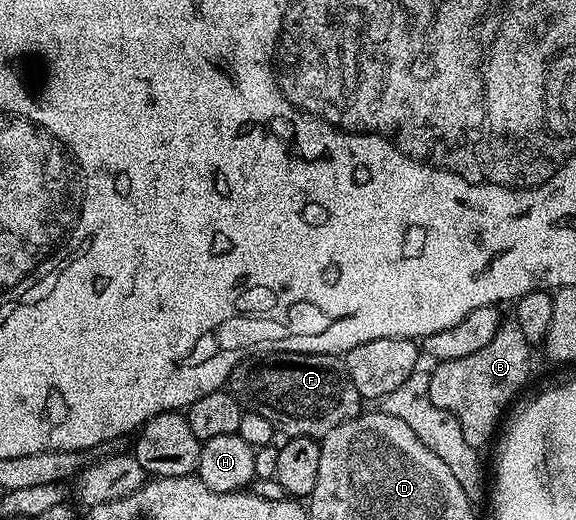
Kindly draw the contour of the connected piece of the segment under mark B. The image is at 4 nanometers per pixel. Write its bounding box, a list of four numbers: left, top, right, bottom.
[428,319,532,450]

